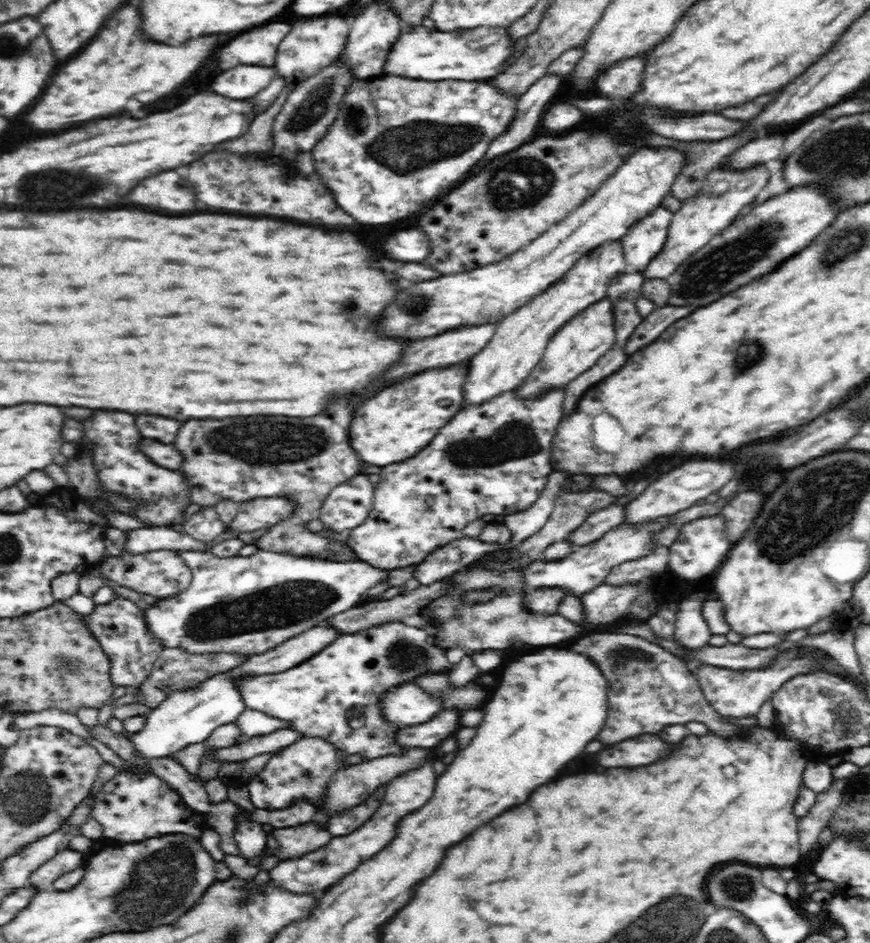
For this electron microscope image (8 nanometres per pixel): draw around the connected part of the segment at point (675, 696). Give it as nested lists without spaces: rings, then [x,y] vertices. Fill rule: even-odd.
[[[597,631],[597,632],[589,633],[587,635],[582,635],[580,638],[578,638],[577,640],[573,641],[572,643],[568,645],[570,645],[571,648],[574,650],[579,650],[579,652],[586,652],[587,654],[591,654],[593,658],[594,656],[598,656],[598,660],[602,660],[602,664],[600,665],[603,666],[603,670],[604,670],[604,664],[606,664],[605,674],[608,674],[610,683],[612,683],[612,692],[610,692],[610,701],[612,704],[612,708],[610,708],[610,716],[608,716],[608,718],[610,718],[610,724],[608,724],[608,728],[606,728],[606,732],[602,732],[602,740],[604,740],[604,742],[622,742],[622,740],[630,740],[630,738],[636,738],[636,736],[642,736],[642,734],[660,734],[661,735],[661,733],[665,732],[666,728],[669,728],[670,726],[674,726],[676,724],[690,724],[690,722],[698,722],[698,724],[704,724],[704,726],[708,726],[709,733],[713,734],[713,736],[715,736],[716,738],[721,738],[722,740],[725,740],[726,742],[728,742],[728,740],[738,740],[738,738],[741,738],[741,740],[746,740],[746,738],[750,738],[750,736],[752,736],[752,732],[754,732],[754,727],[752,726],[744,726],[744,724],[740,726],[740,724],[734,724],[734,722],[730,722],[730,720],[724,719],[723,716],[718,715],[718,712],[715,712],[714,709],[712,709],[712,706],[709,704],[708,699],[706,699],[706,695],[704,695],[704,691],[702,691],[702,687],[698,683],[698,679],[695,676],[692,676],[692,674],[690,673],[690,670],[686,668],[686,665],[683,664],[682,661],[680,661],[680,659],[678,659],[677,656],[673,652],[662,647],[661,644],[651,642],[650,640],[646,640],[644,636],[634,636],[634,633],[618,633],[618,632],[610,633],[610,632]]]

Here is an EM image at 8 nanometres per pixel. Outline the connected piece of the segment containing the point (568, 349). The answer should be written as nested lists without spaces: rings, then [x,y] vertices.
[[[604,297],[598,300],[598,303],[591,304],[582,310],[569,323],[564,324],[564,327],[556,332],[553,340],[550,340],[544,362],[538,364],[532,376],[523,385],[518,386],[516,391],[520,391],[522,395],[529,395],[550,385],[568,383],[586,372],[586,369],[593,367],[606,352],[614,348],[617,340],[616,303],[614,302],[613,298]]]

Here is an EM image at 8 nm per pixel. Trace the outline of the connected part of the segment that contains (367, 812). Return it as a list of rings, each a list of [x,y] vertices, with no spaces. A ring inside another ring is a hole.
[[[367,796],[367,800],[358,806],[344,807],[341,811],[334,812],[329,816],[328,832],[333,837],[346,836],[354,830],[358,830],[367,820],[370,820],[378,811],[382,796]],[[362,806],[362,808],[360,808]]]

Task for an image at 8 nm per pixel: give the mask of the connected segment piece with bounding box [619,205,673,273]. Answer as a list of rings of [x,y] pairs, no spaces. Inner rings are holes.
[[[668,207],[656,208],[628,231],[619,242],[626,271],[639,273],[660,252],[668,236],[673,215]]]

